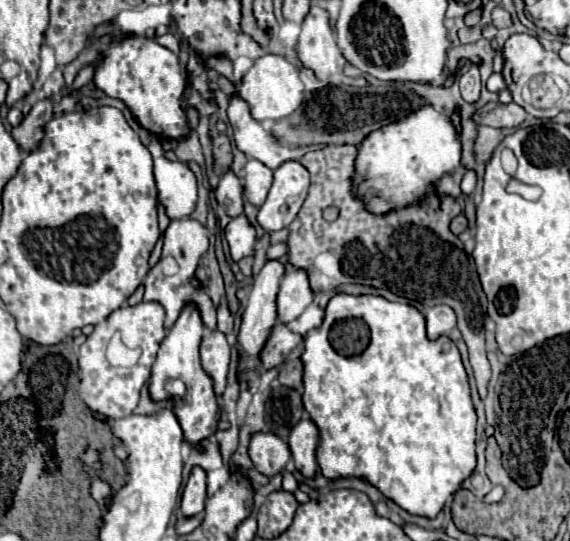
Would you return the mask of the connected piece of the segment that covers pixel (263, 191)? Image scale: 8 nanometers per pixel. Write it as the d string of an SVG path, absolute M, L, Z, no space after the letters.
M249 160L245 164L245 190L247 190L247 198L253 206L261 206L269 194L271 182L273 182L273 170L267 168L263 162L257 160Z

